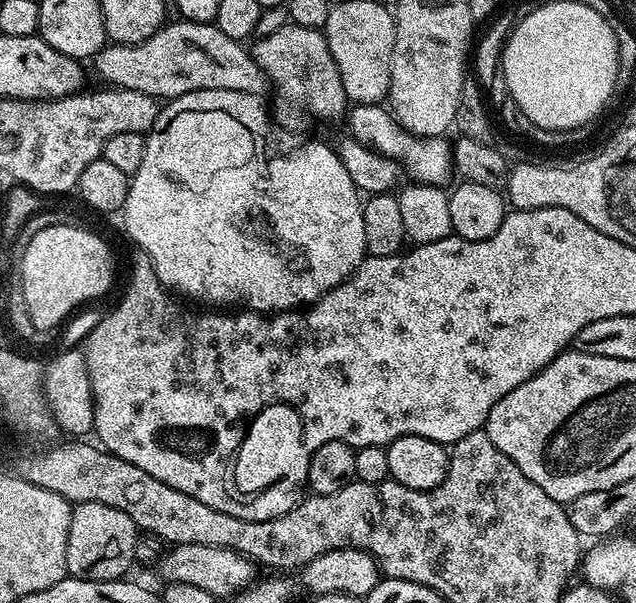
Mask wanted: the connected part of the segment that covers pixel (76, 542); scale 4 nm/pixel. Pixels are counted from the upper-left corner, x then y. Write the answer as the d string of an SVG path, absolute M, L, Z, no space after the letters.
M76 503L71 509L69 537L65 545L65 561L68 576L76 579L92 579L107 583L110 579L123 579L131 563L136 562L135 540L137 528L121 509L113 509L100 503Z

